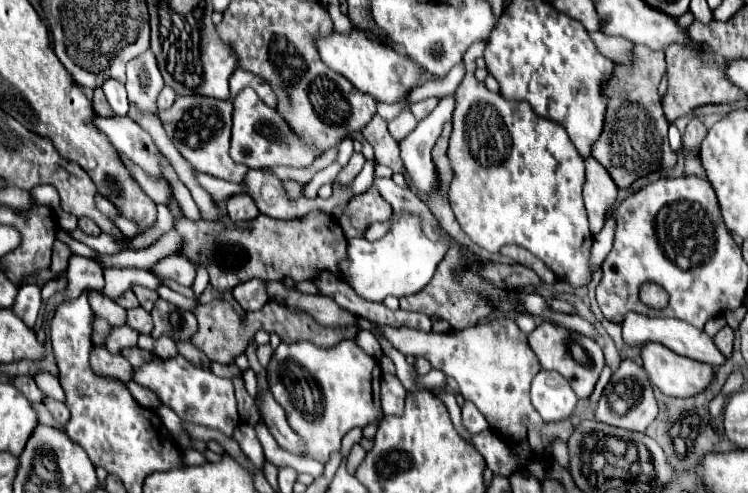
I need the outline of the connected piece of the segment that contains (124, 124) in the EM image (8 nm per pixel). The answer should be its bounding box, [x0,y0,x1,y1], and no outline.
[94,115,162,177]

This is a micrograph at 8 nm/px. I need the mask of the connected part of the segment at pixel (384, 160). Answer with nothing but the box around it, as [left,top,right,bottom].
[362,115,404,173]

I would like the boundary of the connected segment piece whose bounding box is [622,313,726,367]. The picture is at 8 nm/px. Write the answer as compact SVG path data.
M630 313L626 315L624 323L622 323L622 339L624 339L624 345L628 347L642 347L642 343L650 343L650 341L656 341L656 343L662 343L664 347L672 349L674 353L678 355L684 355L684 357L692 357L692 359L698 359L698 361L704 361L704 363L710 363L714 367L722 365L726 361L726 357L718 351L718 347L714 345L714 341L700 329L696 327L690 327L690 323L682 323L680 319L670 319L670 317L646 317L646 315L638 315L638 313Z

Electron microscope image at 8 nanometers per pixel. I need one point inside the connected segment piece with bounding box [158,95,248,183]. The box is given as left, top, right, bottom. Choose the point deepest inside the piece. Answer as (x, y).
(199, 126)

